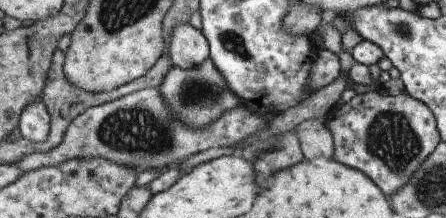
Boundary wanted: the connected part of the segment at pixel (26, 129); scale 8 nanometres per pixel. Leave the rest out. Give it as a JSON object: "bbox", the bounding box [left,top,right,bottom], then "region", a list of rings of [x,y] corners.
{"bbox":[16,99,49,142],"region":[[[41,99],[29,102],[21,112],[16,125],[21,138],[30,142],[43,142],[49,132],[49,114]]]}

